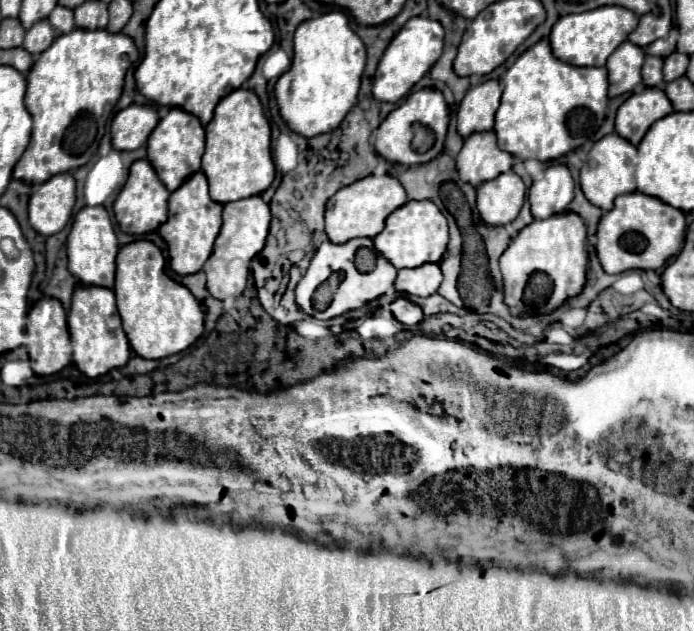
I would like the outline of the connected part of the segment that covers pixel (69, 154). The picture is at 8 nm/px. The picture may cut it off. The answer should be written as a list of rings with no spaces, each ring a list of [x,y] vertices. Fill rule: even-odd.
[[[83,28],[61,34],[51,48],[41,52],[27,72],[25,106],[33,116],[31,142],[19,158],[13,178],[41,184],[55,174],[87,164],[97,152],[107,120],[121,96],[125,72],[137,58],[137,46],[127,34]]]

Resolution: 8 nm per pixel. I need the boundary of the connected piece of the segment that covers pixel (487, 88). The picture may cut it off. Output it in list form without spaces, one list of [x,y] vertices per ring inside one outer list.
[[[485,80],[467,90],[457,112],[457,132],[463,138],[493,128],[493,116],[499,108],[501,92],[503,88],[497,80]]]

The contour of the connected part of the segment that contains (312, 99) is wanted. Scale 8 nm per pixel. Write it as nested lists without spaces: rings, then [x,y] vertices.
[[[341,10],[305,20],[295,32],[293,64],[275,84],[275,98],[283,120],[305,138],[335,130],[357,102],[363,68],[365,44],[349,28],[349,20]]]

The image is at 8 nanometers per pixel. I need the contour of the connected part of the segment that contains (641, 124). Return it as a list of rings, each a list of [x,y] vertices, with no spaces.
[[[645,88],[641,94],[629,96],[617,110],[615,130],[631,144],[639,144],[653,122],[673,112],[661,88]]]

